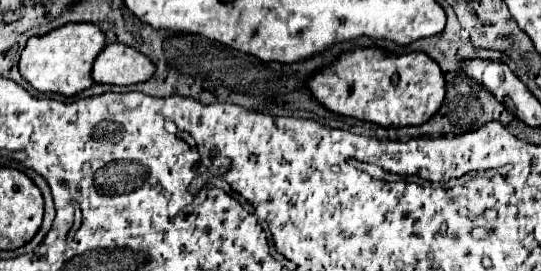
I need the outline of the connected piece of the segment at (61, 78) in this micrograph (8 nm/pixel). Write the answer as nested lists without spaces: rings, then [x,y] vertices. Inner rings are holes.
[[[85,22],[85,24],[65,24],[43,36],[29,38],[21,54],[21,76],[39,92],[57,92],[63,96],[75,96],[95,82],[91,78],[91,68],[99,52],[105,48],[105,34]]]

